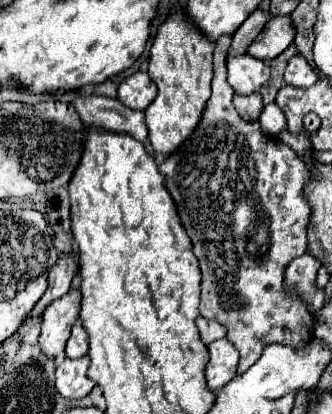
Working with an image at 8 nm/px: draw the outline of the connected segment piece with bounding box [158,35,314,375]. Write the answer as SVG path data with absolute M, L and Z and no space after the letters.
M220 37L214 49L214 79L212 95L204 107L202 119L194 133L172 155L160 159L158 171L166 175L166 189L172 195L180 221L192 239L194 255L202 271L200 315L214 319L228 329L226 339L238 349L238 375L260 359L260 353L270 343L306 345L314 337L314 317L306 303L284 291L286 265L306 253L306 229L310 207L306 205L302 185L310 179L310 167L282 141L262 133L258 123L244 121L232 105L234 89L226 81L226 57L232 37Z

